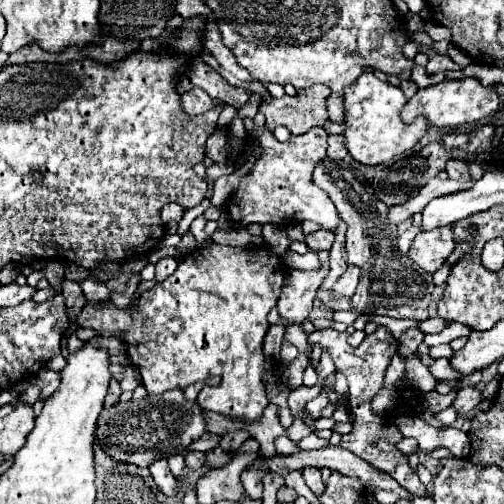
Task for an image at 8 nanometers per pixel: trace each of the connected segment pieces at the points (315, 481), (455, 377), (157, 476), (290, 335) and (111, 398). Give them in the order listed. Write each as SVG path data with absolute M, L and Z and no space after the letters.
M306 467L306 469L302 470L302 475L304 481L306 481L306 485L316 493L316 495L322 495L324 493L324 483L322 483L321 478L321 470L312 469L312 467Z
M436 359L434 365L430 367L430 373L440 379L440 381L460 381L462 375L458 375L458 371L452 371L452 365L448 359Z
M156 459L156 463L152 463L148 469L162 493L166 493L166 495L176 493L176 477L172 475L172 471L168 467L168 459Z
M290 323L286 325L286 333L284 333L284 341L296 345L300 351L308 353L308 343L306 343L306 331L302 329L302 323Z
M112 379L110 381L110 389L108 389L108 395L106 395L106 401L104 401L104 409L108 409L108 407L112 407L112 405L116 405L118 403L118 399L120 399L120 383L116 381L116 379Z

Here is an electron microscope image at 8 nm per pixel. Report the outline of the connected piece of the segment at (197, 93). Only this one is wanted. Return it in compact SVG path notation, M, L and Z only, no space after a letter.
M196 87L182 95L182 107L186 113L206 113L212 107L212 97Z

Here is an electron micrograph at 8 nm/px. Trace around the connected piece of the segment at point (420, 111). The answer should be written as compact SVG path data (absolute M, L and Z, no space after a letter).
M476 77L464 79L444 79L442 83L418 89L418 93L404 105L400 117L404 123L412 123L414 117L424 115L436 127L458 127L464 123L478 121L486 115L492 115L498 109L500 97L494 91L494 85L484 87Z

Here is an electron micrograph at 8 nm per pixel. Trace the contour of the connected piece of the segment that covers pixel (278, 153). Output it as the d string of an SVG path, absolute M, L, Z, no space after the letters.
M254 127L254 135L260 139L262 157L254 163L250 173L240 181L238 191L226 203L224 211L230 215L230 219L240 227L250 223L274 223L280 227L292 227L310 219L320 223L324 229L336 231L340 223L336 207L330 197L312 183L314 165L326 157L328 133L322 127L312 127L304 135L296 135L286 143L280 143L266 127Z

